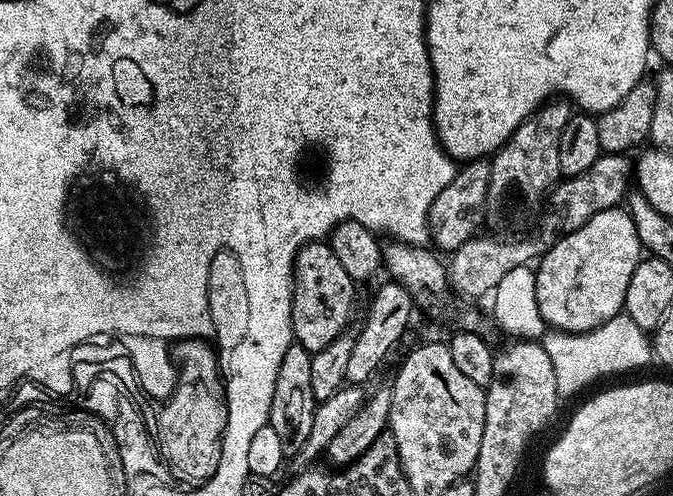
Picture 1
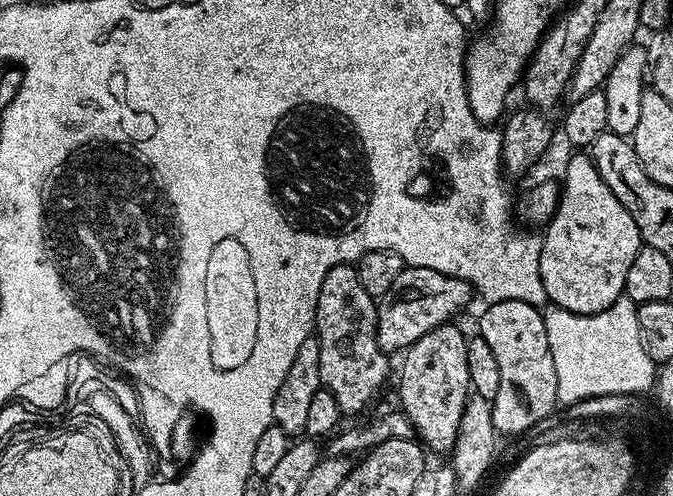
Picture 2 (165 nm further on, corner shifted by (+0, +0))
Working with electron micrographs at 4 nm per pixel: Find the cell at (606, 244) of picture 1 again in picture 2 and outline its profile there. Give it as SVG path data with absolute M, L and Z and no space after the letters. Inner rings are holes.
M588 154L572 155L576 156L570 157L564 168L560 205L542 232L542 286L546 286L548 299L555 307L570 310L574 314L598 314L614 306L614 302L624 296L626 273L634 263L634 254L638 254L642 241L638 226L634 226L634 218L630 218L626 206L622 206L622 202L614 198L610 186L602 182L596 161Z

